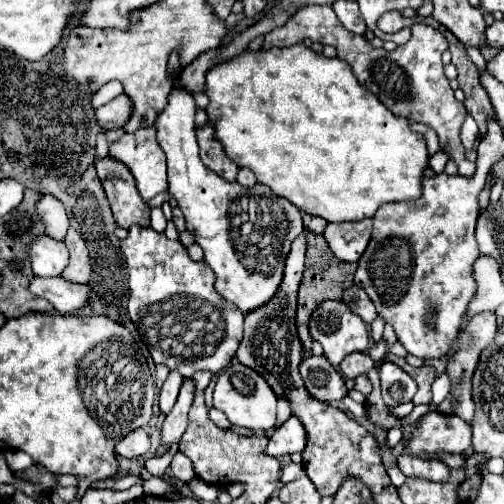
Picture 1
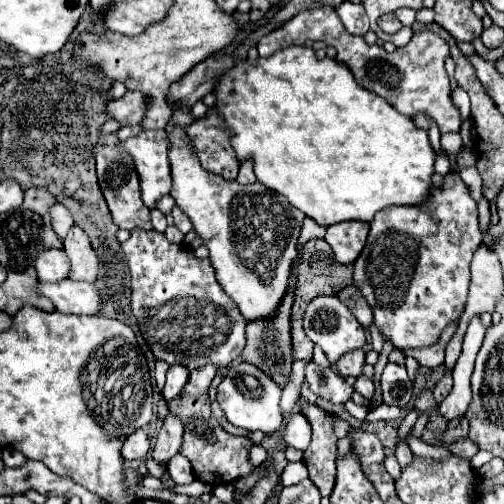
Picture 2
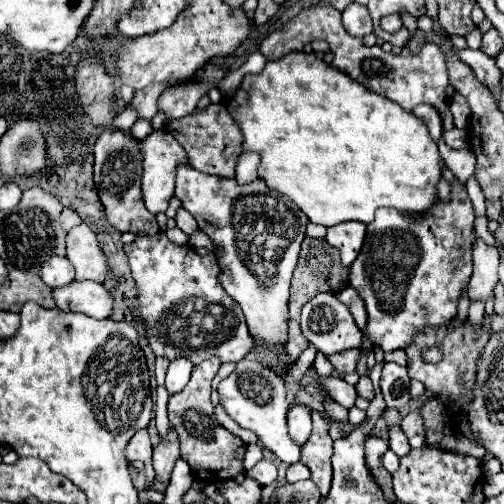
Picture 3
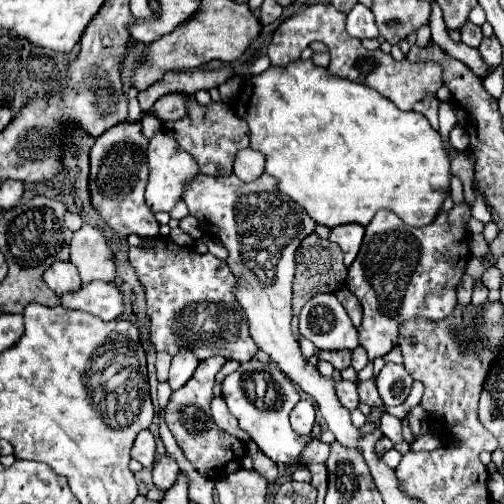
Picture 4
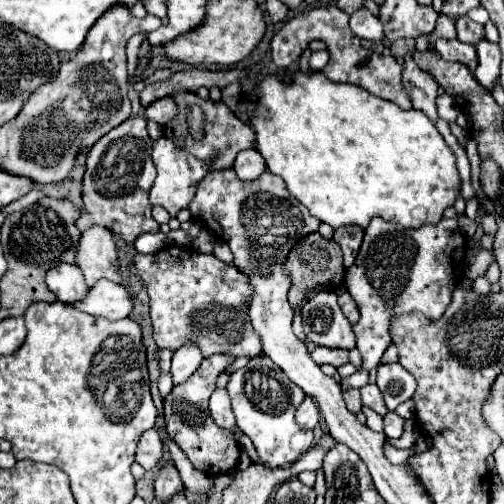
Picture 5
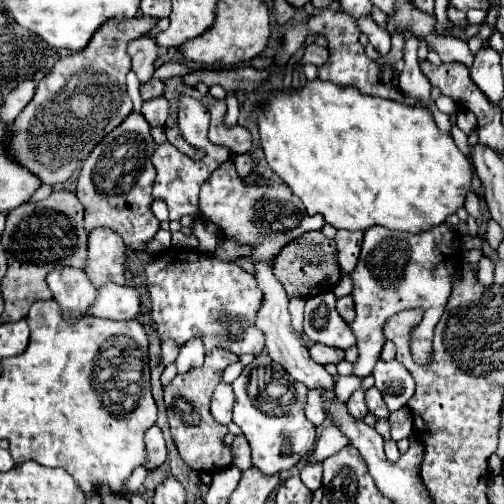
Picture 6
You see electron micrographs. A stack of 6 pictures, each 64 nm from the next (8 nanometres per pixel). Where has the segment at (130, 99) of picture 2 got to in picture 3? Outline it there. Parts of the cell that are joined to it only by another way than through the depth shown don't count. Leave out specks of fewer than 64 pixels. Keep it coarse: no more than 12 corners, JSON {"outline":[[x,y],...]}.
{"outline":[[170,84],[136,90],[130,104],[138,118],[156,114],[156,100]]}

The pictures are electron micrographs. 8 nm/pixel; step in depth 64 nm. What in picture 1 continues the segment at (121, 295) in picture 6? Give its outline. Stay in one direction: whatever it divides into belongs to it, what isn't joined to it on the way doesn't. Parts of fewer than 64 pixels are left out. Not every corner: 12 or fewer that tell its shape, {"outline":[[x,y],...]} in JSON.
{"outline":[[34,276],[28,290],[60,314],[88,302],[86,284]]}

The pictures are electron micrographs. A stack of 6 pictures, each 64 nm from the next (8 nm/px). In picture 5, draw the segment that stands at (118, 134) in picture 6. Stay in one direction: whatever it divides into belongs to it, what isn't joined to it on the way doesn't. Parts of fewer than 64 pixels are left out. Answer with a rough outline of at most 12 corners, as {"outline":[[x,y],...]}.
{"outline":[[140,114],[90,148],[81,232],[100,224],[132,244],[160,230]]}

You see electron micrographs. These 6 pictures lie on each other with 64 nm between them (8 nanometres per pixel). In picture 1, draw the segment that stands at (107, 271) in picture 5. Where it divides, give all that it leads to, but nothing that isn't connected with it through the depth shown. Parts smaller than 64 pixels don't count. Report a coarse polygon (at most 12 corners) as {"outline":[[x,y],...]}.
{"outline":[[70,228],[64,242],[70,264],[62,278],[88,282],[90,256],[82,236]]}

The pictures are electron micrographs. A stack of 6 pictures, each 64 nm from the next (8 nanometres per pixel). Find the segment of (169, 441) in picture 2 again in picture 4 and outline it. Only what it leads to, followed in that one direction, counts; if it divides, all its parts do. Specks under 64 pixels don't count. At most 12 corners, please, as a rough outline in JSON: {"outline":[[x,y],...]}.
{"outline":[[170,454],[158,456],[154,484],[166,490],[178,476],[178,462]]}

